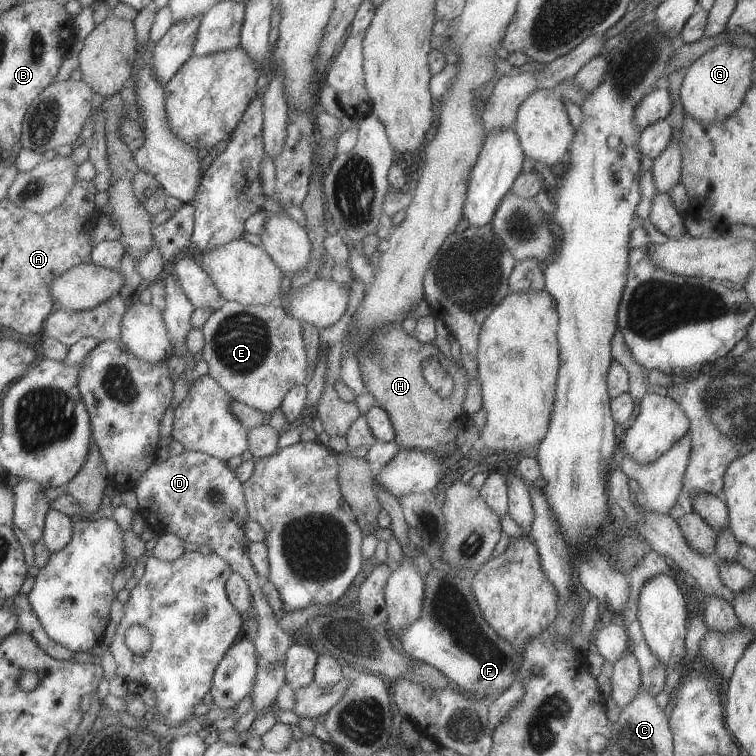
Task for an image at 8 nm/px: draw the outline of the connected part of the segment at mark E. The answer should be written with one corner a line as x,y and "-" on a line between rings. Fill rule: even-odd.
223,301
220,308
217,311
213,311
200,328
202,335
204,336
204,345
200,353
202,359
208,364
208,375
221,385
221,388
229,394
233,401
239,401
240,403
246,404
247,406
260,410
262,413
266,414
270,414
272,410
275,410
280,405
285,393
289,392
291,388
305,384
308,375
308,364
306,361
306,352
304,349
300,322
295,318
290,317
284,311
285,310
275,303
269,305
241,305
234,301

